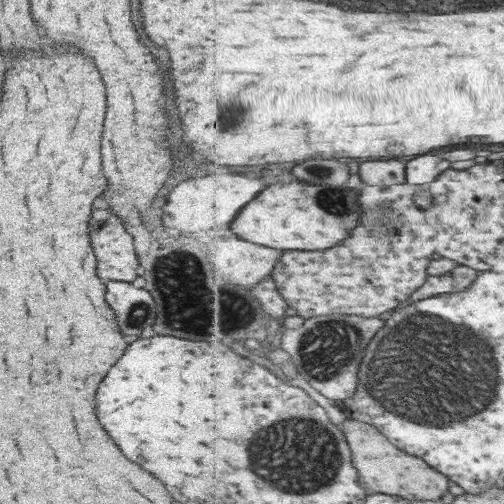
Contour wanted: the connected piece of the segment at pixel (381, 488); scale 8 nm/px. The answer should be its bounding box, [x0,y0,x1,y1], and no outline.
[342,418,453,501]

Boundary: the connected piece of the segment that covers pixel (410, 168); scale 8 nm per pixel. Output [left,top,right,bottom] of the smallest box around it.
[406,156,451,185]

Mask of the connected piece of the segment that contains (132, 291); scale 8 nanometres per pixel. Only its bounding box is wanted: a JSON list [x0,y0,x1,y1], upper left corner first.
[105,282,155,342]

